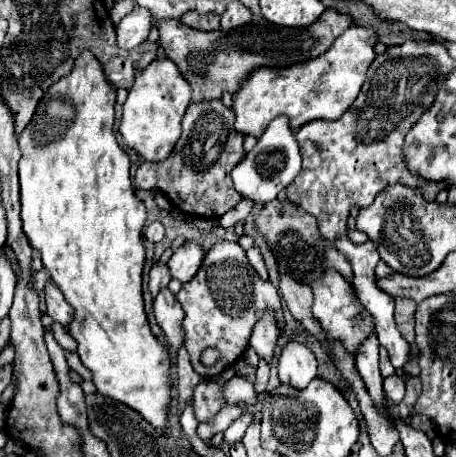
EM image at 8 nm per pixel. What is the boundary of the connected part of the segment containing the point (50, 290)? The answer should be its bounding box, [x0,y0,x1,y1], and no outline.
[44,280,72,326]

